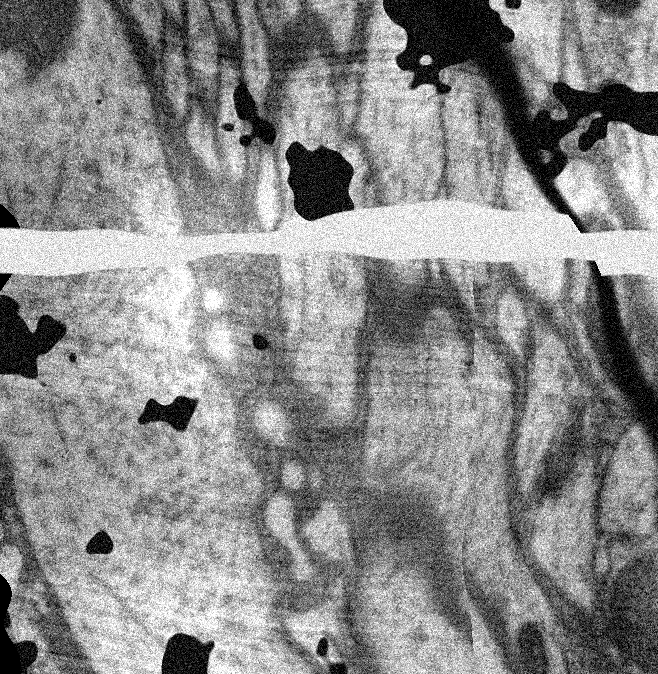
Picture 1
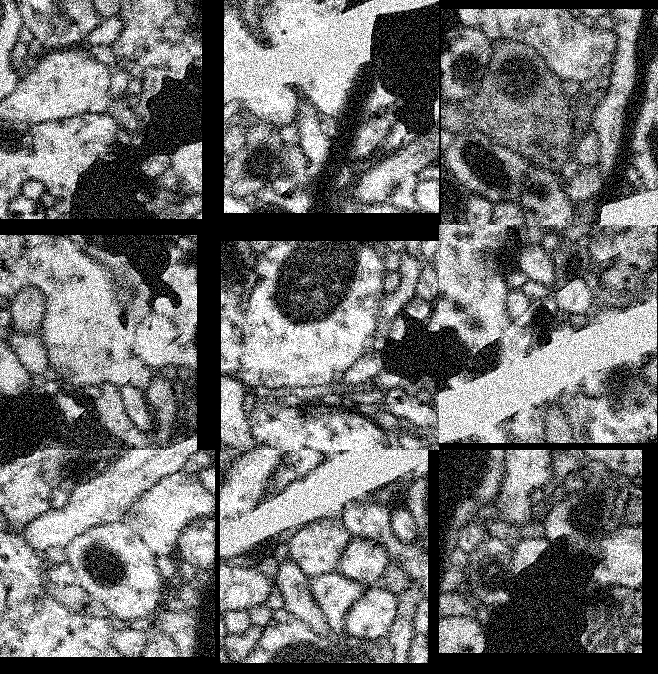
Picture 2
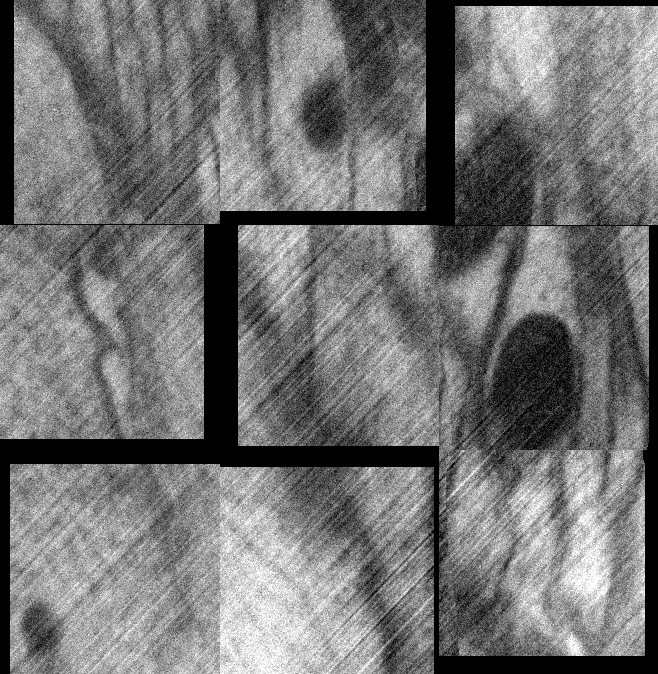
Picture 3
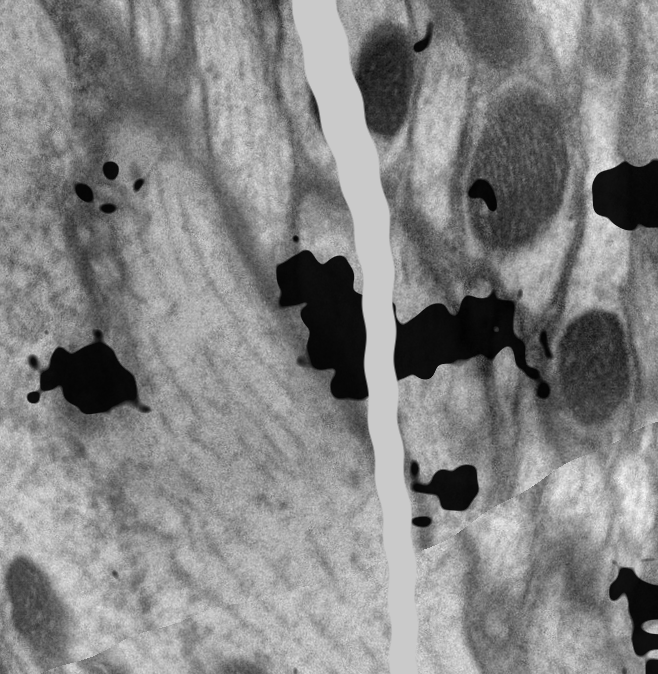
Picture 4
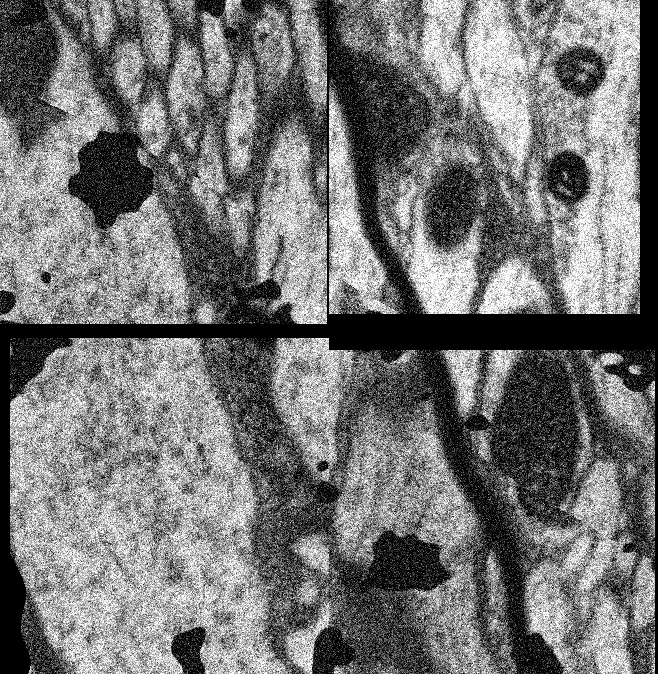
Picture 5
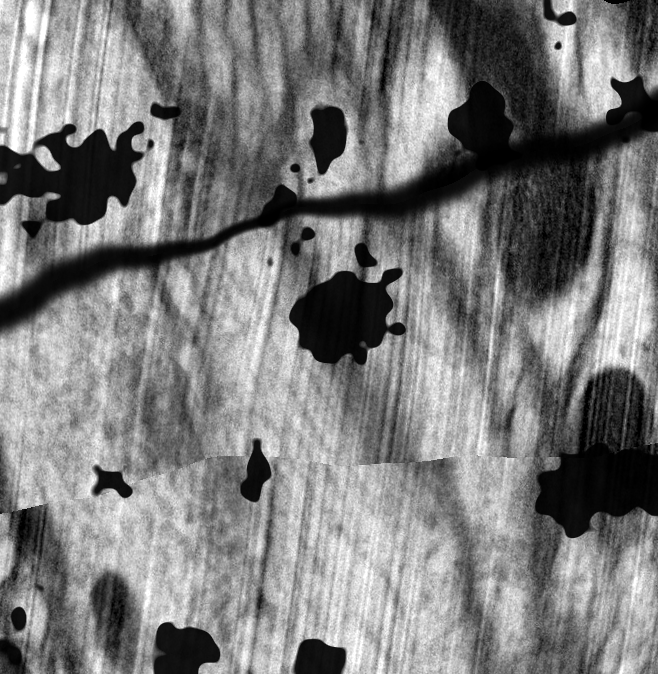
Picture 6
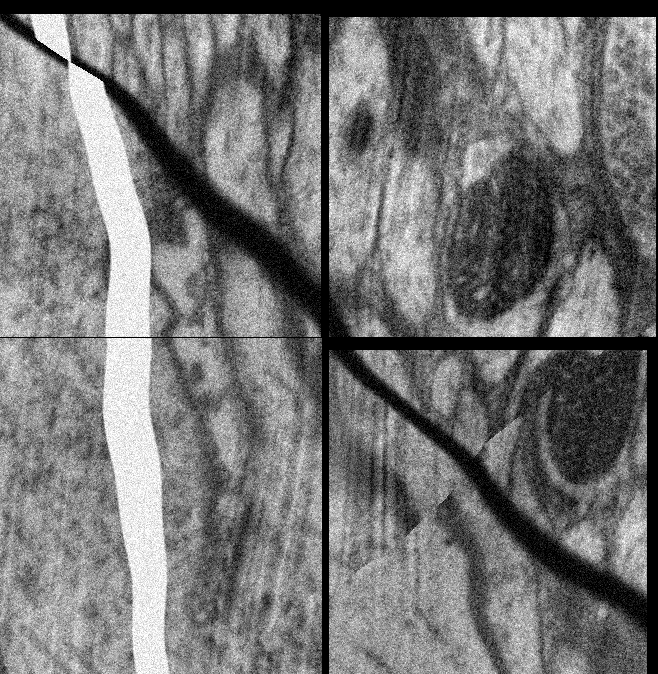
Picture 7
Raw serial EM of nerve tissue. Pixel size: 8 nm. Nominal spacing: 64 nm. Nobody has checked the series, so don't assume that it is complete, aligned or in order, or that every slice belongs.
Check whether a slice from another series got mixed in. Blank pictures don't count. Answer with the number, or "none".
2

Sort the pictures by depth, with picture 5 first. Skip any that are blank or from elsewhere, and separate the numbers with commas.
5, 1, 7, 3, 6, 4

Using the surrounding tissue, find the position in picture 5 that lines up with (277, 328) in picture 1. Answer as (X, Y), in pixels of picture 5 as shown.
(274, 355)

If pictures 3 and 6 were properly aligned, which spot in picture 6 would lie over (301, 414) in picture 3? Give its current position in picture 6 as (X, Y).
(344, 421)

